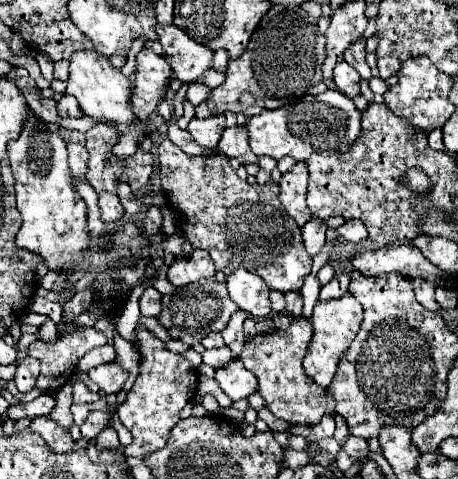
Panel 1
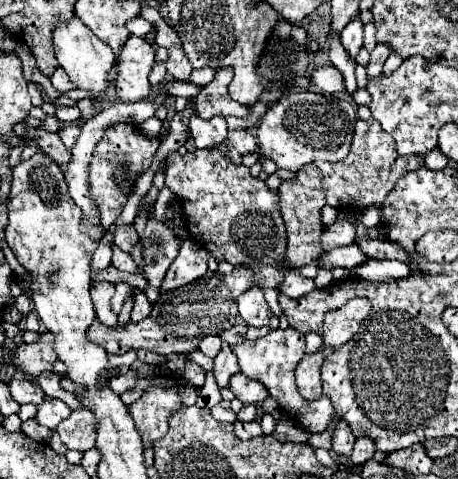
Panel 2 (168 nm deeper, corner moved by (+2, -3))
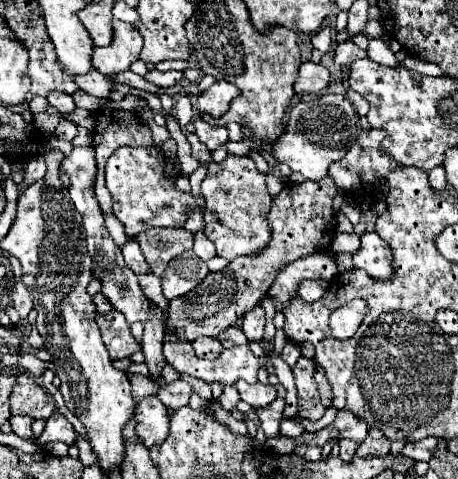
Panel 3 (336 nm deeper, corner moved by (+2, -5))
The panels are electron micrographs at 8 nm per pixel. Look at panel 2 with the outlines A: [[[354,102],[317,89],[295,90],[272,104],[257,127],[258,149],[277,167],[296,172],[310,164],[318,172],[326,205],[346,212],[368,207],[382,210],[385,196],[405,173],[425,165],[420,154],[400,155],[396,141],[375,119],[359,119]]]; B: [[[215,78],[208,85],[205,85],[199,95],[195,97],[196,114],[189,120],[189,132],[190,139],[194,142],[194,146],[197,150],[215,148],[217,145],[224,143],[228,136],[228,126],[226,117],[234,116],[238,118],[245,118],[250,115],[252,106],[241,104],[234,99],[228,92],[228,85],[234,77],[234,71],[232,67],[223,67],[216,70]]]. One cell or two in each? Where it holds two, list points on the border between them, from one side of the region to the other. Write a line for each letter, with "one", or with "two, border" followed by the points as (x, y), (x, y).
A: two, border (357, 117), (353, 124), (352, 140), (347, 154), (339, 160), (315, 159), (310, 164)
B: two, border (195, 114), (205, 119), (215, 115), (225, 117)

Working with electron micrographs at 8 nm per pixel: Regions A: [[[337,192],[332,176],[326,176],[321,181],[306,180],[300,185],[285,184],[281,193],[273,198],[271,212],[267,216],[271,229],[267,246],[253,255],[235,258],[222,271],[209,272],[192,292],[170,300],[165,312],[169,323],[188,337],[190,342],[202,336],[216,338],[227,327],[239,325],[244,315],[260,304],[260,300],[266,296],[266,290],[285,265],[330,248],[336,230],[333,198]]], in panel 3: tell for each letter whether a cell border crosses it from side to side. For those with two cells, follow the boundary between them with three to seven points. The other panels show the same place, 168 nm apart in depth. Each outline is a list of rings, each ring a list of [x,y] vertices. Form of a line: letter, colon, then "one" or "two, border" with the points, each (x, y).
A: one

